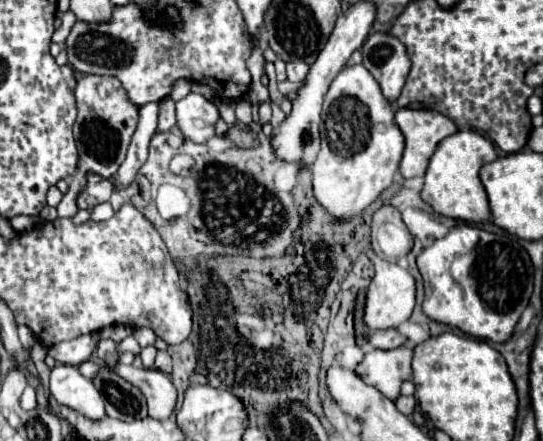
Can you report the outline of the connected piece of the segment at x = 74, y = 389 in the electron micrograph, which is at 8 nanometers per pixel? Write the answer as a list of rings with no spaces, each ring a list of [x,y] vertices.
[[[57,363],[51,369],[49,391],[59,405],[65,405],[65,407],[81,413],[83,417],[87,417],[91,421],[99,421],[107,415],[103,397],[99,395],[99,391],[73,365]]]

